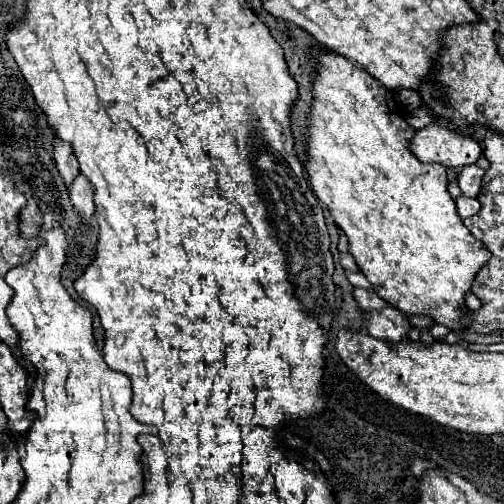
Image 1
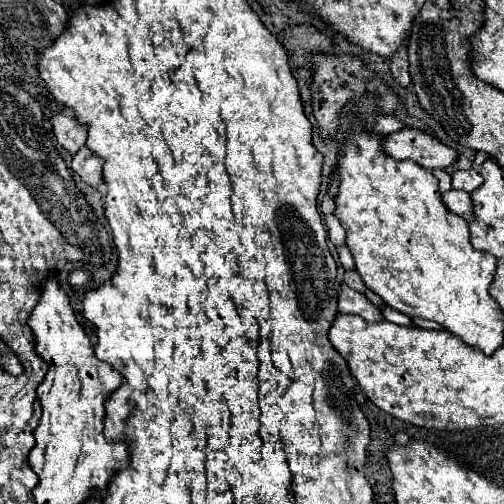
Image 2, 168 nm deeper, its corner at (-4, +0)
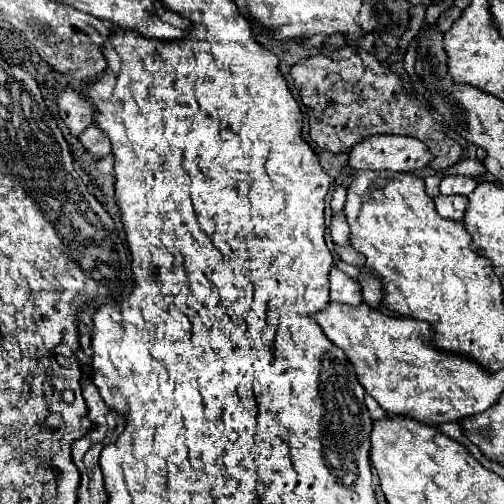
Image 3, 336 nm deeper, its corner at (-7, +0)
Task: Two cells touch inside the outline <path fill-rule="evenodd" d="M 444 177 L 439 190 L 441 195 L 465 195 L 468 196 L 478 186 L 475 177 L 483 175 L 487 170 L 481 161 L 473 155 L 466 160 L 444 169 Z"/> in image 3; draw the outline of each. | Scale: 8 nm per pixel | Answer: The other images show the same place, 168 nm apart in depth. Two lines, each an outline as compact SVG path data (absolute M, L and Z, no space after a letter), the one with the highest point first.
M471 155L466 160L463 160L461 162L459 161L459 163L453 165L453 167L444 169L443 172L444 175L459 174L478 177L487 172L487 170L485 169L485 165L483 165L481 161L477 160L473 155Z
M444 175L439 186L441 195L465 195L468 196L478 186L474 176Z

